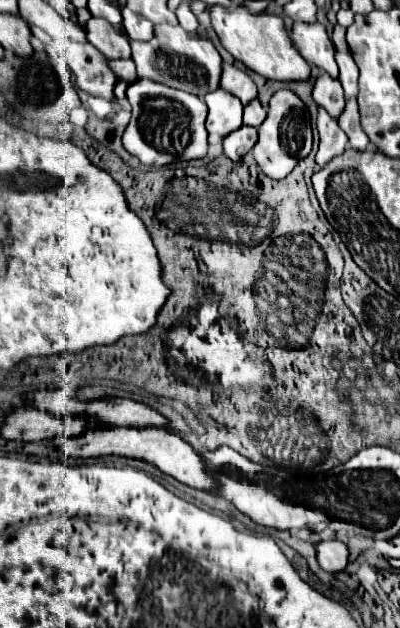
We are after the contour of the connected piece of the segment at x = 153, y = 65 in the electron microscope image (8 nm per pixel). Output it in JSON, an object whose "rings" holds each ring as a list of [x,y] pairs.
{"rings":[[[157,24],[155,36],[149,42],[131,40],[131,56],[137,64],[137,78],[151,78],[163,82],[165,86],[185,90],[203,98],[207,92],[219,88],[221,78],[221,56],[211,44],[211,40],[191,36],[181,26]]]}

